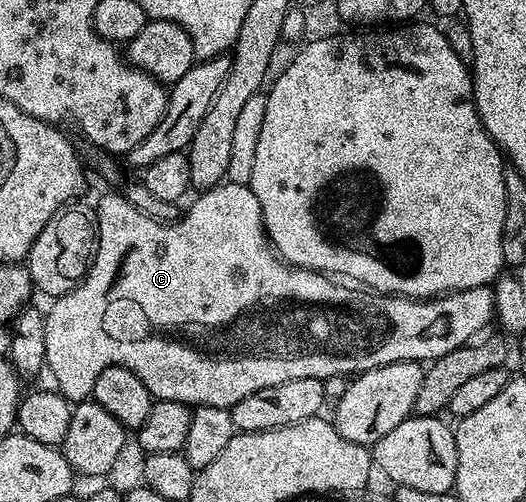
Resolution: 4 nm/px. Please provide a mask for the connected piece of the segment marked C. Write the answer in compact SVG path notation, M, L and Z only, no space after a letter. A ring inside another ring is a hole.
M221 183L214 186L212 189L208 189L201 192L196 198L197 201L193 203L189 209L183 210L182 216L179 221L173 221L171 223L165 223L162 221L155 221L150 219L146 215L142 215L142 211L138 211L138 207L134 207L128 202L127 196L118 194L119 192L112 191L109 197L104 197L100 202L97 203L96 209L94 208L94 216L96 219L96 228L98 230L96 235L96 256L92 259L92 266L88 268L88 273L85 275L84 280L79 285L73 287L69 293L62 295L61 297L55 298L51 302L52 305L49 309L46 309L46 316L44 322L46 323L46 359L44 364L47 372L52 372L52 377L55 388L59 391L62 396L70 402L79 403L81 401L87 401L92 396L94 391L94 382L98 380L98 375L102 375L102 371L106 371L106 367L126 367L132 369L134 375L138 375L138 379L142 379L142 383L146 383L146 387L152 392L153 398L162 401L181 401L184 405L189 407L195 407L197 405L209 405L210 407L222 407L223 409L231 409L234 403L238 403L238 399L246 399L246 395L254 395L254 391L262 391L262 387L274 387L274 383L286 383L290 379L314 379L326 378L330 375L342 375L348 377L349 375L359 375L370 371L371 369L377 369L383 365L389 365L390 363L402 363L403 361L418 361L421 363L431 363L437 361L442 355L446 355L450 351L454 351L458 347L469 344L477 335L483 334L488 324L493 324L494 314L496 311L496 295L492 285L483 285L482 287L470 287L469 289L463 289L457 293L446 293L438 297L429 297L427 299L417 299L414 297L394 297L391 295L385 295L375 291L369 291L363 287L353 287L348 283L337 283L329 274L316 273L313 269L303 269L297 265L289 265L288 262L284 261L279 257L276 250L273 249L271 241L268 239L268 232L264 230L264 220L262 219L262 209L258 203L258 195L254 195L251 185L234 185L231 183Z

